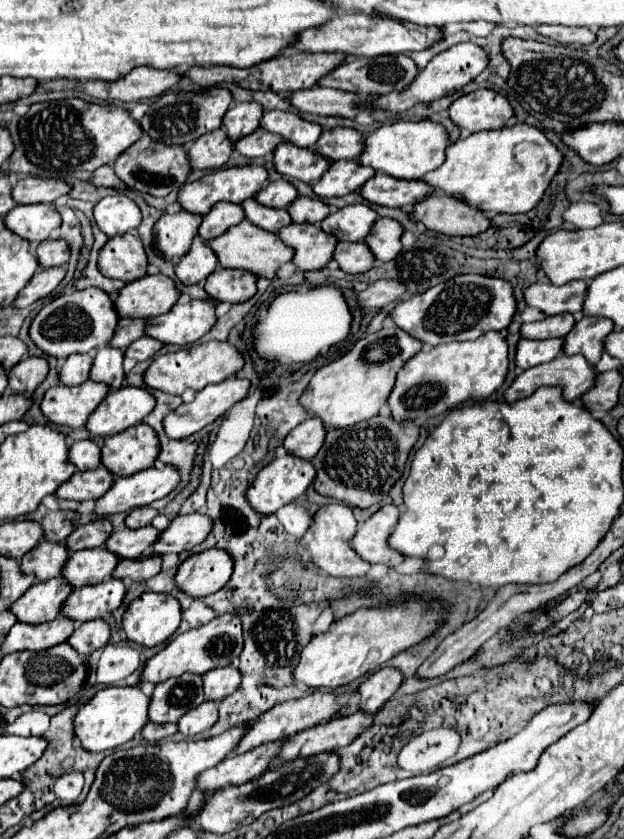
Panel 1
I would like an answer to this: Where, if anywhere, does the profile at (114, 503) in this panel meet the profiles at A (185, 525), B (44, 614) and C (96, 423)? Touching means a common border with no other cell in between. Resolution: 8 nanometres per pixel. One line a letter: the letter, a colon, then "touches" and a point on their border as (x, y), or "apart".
A: apart
B: apart
C: apart

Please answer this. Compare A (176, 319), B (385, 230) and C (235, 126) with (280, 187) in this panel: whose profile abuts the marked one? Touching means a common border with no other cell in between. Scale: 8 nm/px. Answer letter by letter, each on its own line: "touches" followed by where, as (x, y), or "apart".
A: apart
B: apart
C: apart

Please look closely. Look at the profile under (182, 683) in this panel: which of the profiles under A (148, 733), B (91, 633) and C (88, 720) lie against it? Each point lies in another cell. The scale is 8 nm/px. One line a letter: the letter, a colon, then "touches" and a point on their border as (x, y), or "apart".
A: touches (162, 723)
B: apart
C: touches (147, 709)

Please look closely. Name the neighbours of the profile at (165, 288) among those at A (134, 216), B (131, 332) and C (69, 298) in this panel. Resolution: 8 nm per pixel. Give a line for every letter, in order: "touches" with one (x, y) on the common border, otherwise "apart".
A: apart
B: touches (132, 318)
C: touches (115, 307)

